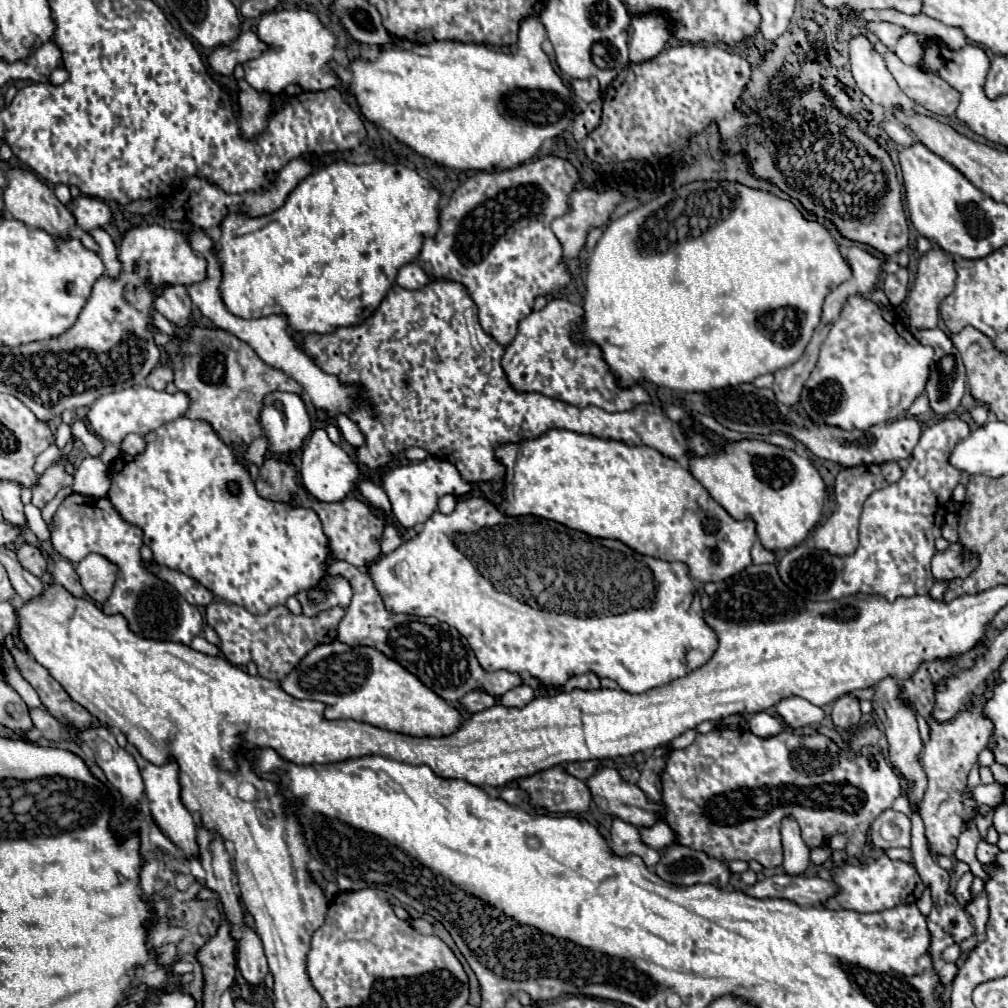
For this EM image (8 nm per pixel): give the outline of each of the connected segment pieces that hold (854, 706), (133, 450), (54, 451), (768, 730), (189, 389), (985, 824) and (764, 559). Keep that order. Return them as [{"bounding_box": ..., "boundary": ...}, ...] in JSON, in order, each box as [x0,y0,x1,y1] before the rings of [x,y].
[{"bounding_box":[832,694,860,728],"boundary":[[[842,694],[832,702],[832,720],[838,728],[852,728],[860,722],[860,700],[852,694]]]},{"bounding_box":[120,434,144,456],"boundary":[[[128,434],[122,442],[120,442],[120,450],[124,454],[130,454],[130,456],[136,456],[138,452],[144,450],[144,440],[140,434]]]},{"bounding_box":[34,444,60,474],"boundary":[[[52,444],[46,452],[42,452],[42,454],[38,456],[38,462],[36,462],[34,470],[36,470],[38,474],[42,474],[42,472],[48,470],[50,466],[54,466],[56,462],[60,462],[60,448],[58,448],[56,444]]]},{"bounding_box":[748,712,782,736],"boundary":[[[760,712],[760,714],[750,716],[748,729],[754,732],[754,734],[758,734],[758,736],[772,736],[772,734],[782,732],[780,720],[776,720],[774,716],[770,716],[766,712]]]},{"bounding_box":[164,326,302,444],"boundary":[[[194,326],[188,330],[188,340],[172,338],[164,346],[164,352],[174,366],[174,386],[178,390],[184,390],[192,400],[186,416],[210,422],[212,428],[220,434],[220,438],[224,438],[224,442],[228,442],[228,444],[242,444],[242,442],[250,444],[254,438],[258,438],[262,434],[260,410],[264,406],[266,394],[270,394],[274,390],[296,390],[296,394],[302,394],[302,386],[296,380],[288,378],[280,370],[272,370],[270,366],[266,366],[246,342],[238,340],[234,334],[220,330],[220,328]]]},{"bounding_box":[976,808,996,839],"boundary":[[[992,808],[985,816],[979,815],[979,818],[978,815],[976,816],[976,826],[982,839],[986,838],[988,829],[992,825],[992,818],[995,809],[996,808]]]},{"bounding_box":[752,542,776,564],"boundary":[[[756,542],[752,546],[752,560],[754,560],[754,564],[768,564],[768,562],[776,560],[776,554],[772,550],[766,550],[760,542]]]}]

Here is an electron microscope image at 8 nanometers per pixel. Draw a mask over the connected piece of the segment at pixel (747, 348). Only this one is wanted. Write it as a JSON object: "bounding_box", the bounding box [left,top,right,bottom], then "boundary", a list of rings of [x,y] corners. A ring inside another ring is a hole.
{"bounding_box":[580,180,852,392],"boundary":[[[716,180],[690,182],[690,184],[684,184],[682,188],[674,190],[672,194],[662,194],[660,198],[654,198],[652,202],[642,204],[640,208],[636,208],[636,210],[632,210],[632,212],[628,212],[628,214],[624,214],[624,216],[612,220],[610,226],[602,232],[602,236],[600,236],[600,240],[598,240],[598,244],[596,244],[592,256],[590,256],[590,262],[588,262],[586,298],[584,298],[584,326],[582,326],[582,330],[580,330],[580,338],[590,340],[590,342],[596,342],[596,344],[602,348],[604,360],[612,366],[612,370],[616,370],[616,374],[620,374],[620,384],[622,384],[622,386],[628,386],[628,382],[638,382],[640,376],[642,376],[644,380],[648,380],[648,382],[654,382],[654,384],[660,384],[660,386],[666,386],[666,388],[672,388],[672,390],[680,390],[680,392],[708,392],[708,390],[716,390],[716,388],[724,388],[724,386],[738,386],[738,384],[744,384],[744,382],[752,382],[754,378],[758,378],[758,376],[762,376],[762,374],[772,374],[772,372],[776,372],[776,370],[780,370],[780,368],[788,368],[788,366],[792,366],[796,360],[800,360],[804,348],[808,346],[808,342],[810,342],[810,338],[812,338],[812,332],[814,332],[816,326],[820,324],[824,298],[828,296],[828,292],[830,292],[832,288],[836,288],[838,284],[846,282],[846,280],[850,278],[850,274],[852,274],[852,272],[850,272],[850,266],[848,266],[846,258],[840,254],[838,244],[834,242],[834,238],[830,236],[830,232],[826,230],[826,226],[820,224],[820,222],[810,222],[810,220],[806,220],[806,218],[802,216],[802,212],[800,212],[790,200],[776,198],[772,192],[748,188],[748,186],[744,186],[744,184],[728,182],[728,180],[724,180],[724,182],[716,182]],[[778,308],[792,308],[792,310],[796,312],[796,332],[794,332],[794,336],[800,336],[800,340],[798,340],[798,338],[796,338],[796,340],[786,340],[784,344],[782,344],[782,342],[774,342],[772,334],[760,324],[760,316],[764,316],[764,314],[768,314],[768,312],[774,312],[774,310],[778,310]]]}

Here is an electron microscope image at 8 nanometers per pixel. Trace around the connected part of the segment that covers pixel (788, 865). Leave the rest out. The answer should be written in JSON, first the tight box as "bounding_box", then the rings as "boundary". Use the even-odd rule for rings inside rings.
{"bounding_box":[782,818,810,874],"boundary":[[[784,818],[782,822],[782,844],[784,844],[784,870],[788,874],[802,874],[810,860],[810,850],[804,846],[804,840],[800,838],[800,828],[794,818]]]}

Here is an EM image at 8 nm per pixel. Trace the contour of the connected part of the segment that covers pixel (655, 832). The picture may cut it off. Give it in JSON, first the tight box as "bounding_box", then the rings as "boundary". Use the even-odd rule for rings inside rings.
{"bounding_box":[640,822,676,848],"boundary":[[[658,822],[652,830],[640,830],[644,842],[648,842],[648,846],[652,848],[668,848],[676,842],[674,832],[670,830],[670,826],[666,822]]]}

